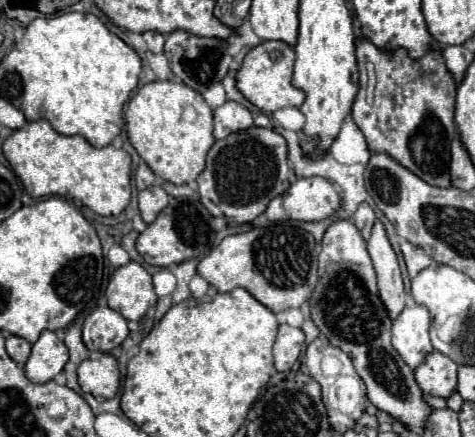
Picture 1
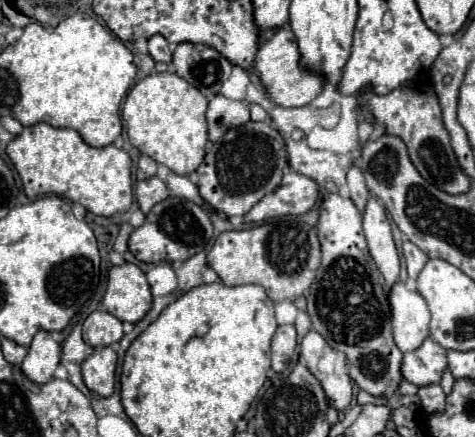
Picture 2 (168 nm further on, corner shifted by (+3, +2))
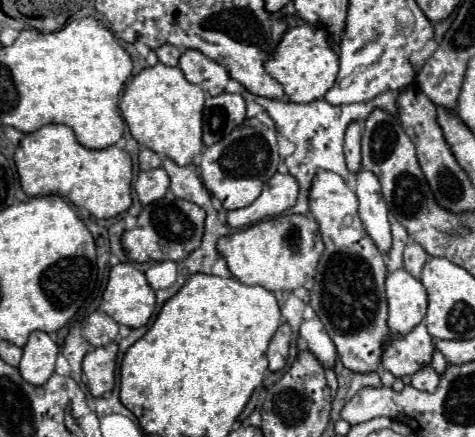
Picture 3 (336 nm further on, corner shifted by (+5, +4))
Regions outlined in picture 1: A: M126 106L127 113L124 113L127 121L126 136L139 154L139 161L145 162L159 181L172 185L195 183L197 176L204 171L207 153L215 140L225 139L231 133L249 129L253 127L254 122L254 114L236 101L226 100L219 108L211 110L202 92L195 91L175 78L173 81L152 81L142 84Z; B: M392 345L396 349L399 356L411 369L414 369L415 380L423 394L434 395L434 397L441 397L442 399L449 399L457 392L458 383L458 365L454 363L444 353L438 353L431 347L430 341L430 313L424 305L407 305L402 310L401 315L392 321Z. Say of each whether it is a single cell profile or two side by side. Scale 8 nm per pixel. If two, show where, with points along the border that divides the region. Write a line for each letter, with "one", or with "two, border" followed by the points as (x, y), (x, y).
A: two, border (214, 110), (212, 135), (216, 139)
B: two, border (433, 350), (424, 360), (414, 369)

